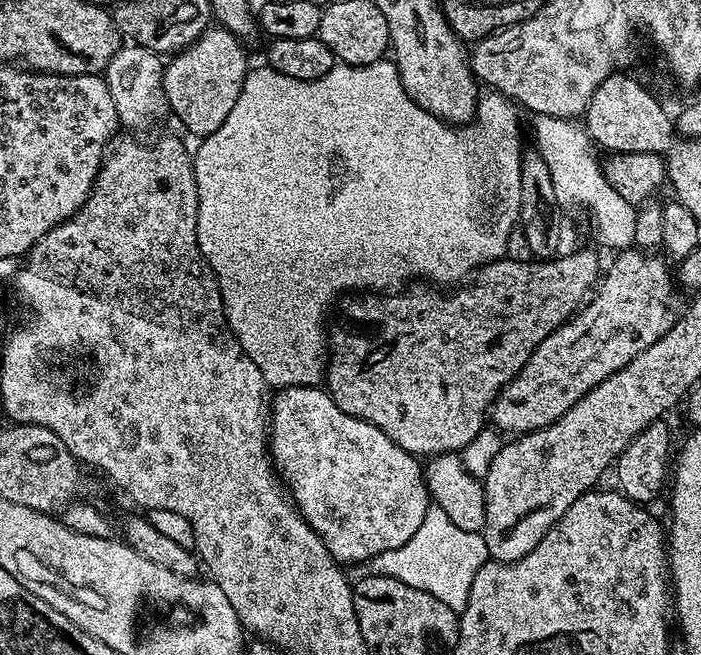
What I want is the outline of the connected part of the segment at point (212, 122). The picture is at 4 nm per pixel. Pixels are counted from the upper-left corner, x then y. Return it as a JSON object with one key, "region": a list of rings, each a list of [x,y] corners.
{"region":[[[209,26],[189,48],[175,53],[164,64],[164,88],[171,115],[177,116],[196,138],[209,136],[222,122],[238,98],[250,71],[245,45],[224,27]]]}

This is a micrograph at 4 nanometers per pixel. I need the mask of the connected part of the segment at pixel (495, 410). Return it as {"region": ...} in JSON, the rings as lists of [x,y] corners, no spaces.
{"region":[[[633,246],[615,253],[616,261],[612,265],[607,265],[606,271],[603,273],[602,279],[599,281],[598,287],[595,289],[594,295],[579,309],[578,314],[573,315],[572,319],[561,324],[560,327],[555,328],[546,339],[540,341],[540,345],[534,349],[530,354],[530,358],[522,366],[522,370],[511,382],[504,386],[504,389],[497,396],[490,409],[490,420],[493,425],[501,433],[507,434],[527,434],[536,432],[540,428],[549,428],[550,425],[558,418],[562,418],[562,414],[566,414],[566,410],[570,410],[570,406],[574,406],[574,402],[578,402],[587,394],[591,388],[601,384],[606,378],[610,378],[610,374],[614,374],[618,370],[622,370],[622,366],[634,359],[638,354],[642,354],[642,350],[646,350],[650,346],[654,346],[654,342],[658,342],[658,338],[662,338],[673,326],[676,325],[678,316],[677,313],[672,313],[668,307],[672,304],[672,284],[674,286],[674,276],[668,268],[664,265],[665,257],[652,256],[656,254],[649,254],[647,251],[641,250],[639,247]]]}

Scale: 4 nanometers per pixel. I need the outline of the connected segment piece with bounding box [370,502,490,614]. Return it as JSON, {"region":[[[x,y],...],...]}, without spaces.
{"region":[[[432,502],[426,510],[426,518],[422,518],[422,526],[414,530],[414,538],[410,538],[410,542],[401,548],[386,550],[380,556],[375,556],[370,562],[370,568],[375,575],[393,576],[406,582],[406,586],[434,594],[438,602],[446,602],[450,610],[459,614],[470,598],[474,574],[478,574],[480,567],[489,563],[489,560],[483,535],[454,526],[447,514]]]}

